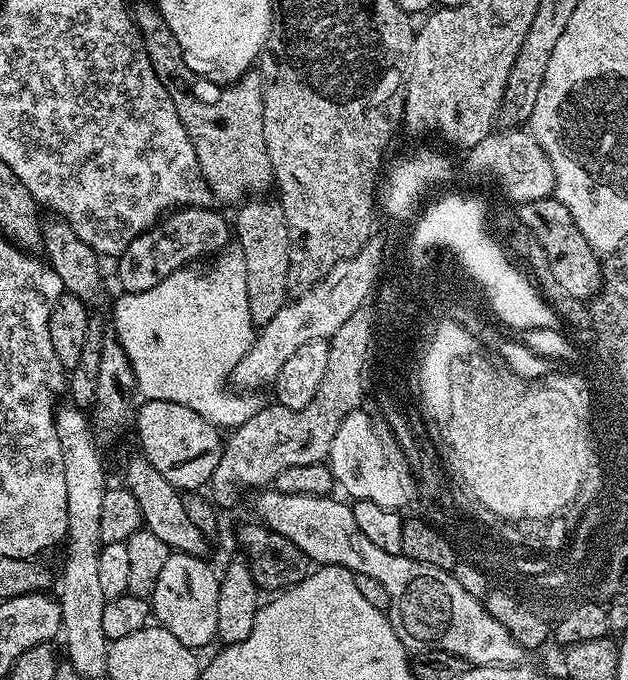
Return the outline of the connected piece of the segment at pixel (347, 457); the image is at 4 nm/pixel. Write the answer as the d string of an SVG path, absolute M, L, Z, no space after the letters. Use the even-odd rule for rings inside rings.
M363 407L355 408L342 418L342 426L338 426L334 442L330 442L326 463L332 470L333 481L345 492L343 495L352 496L348 498L353 501L369 500L378 502L378 506L404 510L417 495L416 476L401 437Z

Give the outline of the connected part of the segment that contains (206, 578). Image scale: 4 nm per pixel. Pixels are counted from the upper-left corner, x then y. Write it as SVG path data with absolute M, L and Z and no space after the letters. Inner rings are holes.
M172 552L166 558L166 566L158 578L150 597L150 608L158 619L159 627L170 630L178 642L187 648L201 650L216 640L218 626L218 572L208 565L207 559Z

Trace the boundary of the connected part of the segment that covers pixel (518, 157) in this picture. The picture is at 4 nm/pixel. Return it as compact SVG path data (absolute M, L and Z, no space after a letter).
M508 128L492 134L478 142L477 146L467 149L464 168L474 175L494 180L501 192L514 204L528 204L530 201L549 199L555 193L556 179L554 168L546 158L538 142L529 131L522 128Z

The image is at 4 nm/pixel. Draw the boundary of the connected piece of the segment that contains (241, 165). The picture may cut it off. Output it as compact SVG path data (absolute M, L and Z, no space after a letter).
M155 3L140 4L131 9L137 30L148 45L148 57L156 71L156 77L168 85L178 118L186 126L186 134L194 146L202 178L207 182L213 197L224 204L239 205L241 202L259 197L274 184L270 158L264 141L264 79L259 67L253 66L240 77L220 89L208 80L196 80L191 84L188 76L180 72L171 76L172 68L164 61L160 51L164 48L163 36L168 27Z

